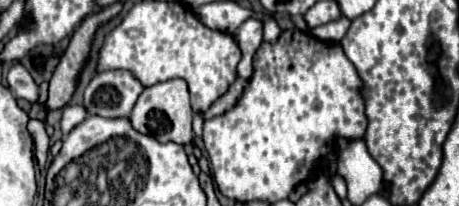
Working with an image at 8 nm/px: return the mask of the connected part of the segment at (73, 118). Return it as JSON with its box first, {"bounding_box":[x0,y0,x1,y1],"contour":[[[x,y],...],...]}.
{"bounding_box":[62,104,88,136],"contour":[[[68,104],[68,106],[62,110],[62,132],[64,132],[64,136],[66,136],[74,126],[78,126],[86,116],[88,116],[88,112],[86,112],[84,106],[70,106],[70,104]]]}

